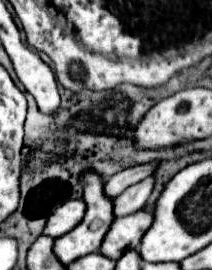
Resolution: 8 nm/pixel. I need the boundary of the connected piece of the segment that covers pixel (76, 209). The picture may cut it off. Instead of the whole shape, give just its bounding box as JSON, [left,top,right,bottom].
[43,200,85,238]

